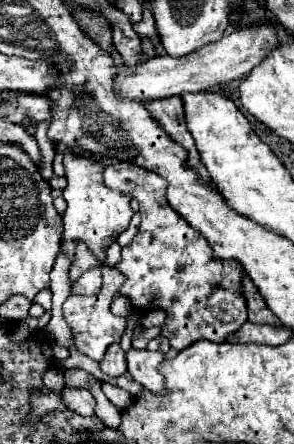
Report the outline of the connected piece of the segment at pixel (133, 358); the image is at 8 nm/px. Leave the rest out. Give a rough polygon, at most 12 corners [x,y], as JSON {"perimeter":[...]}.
{"perimeter":[[130,350],[128,372],[132,378],[160,394],[164,376],[156,370],[162,352]]}

